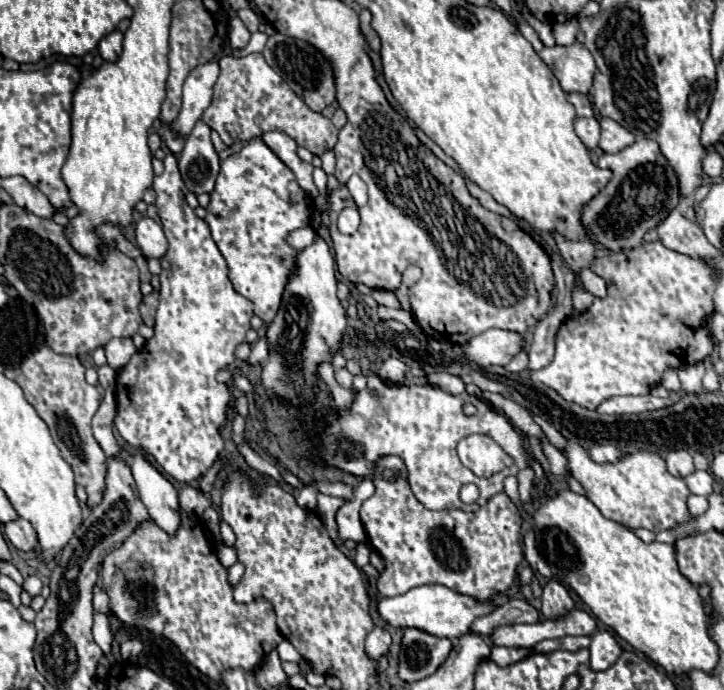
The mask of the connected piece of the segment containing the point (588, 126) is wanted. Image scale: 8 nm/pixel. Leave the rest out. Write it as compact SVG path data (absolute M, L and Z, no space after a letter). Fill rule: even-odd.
M594 116L592 118L576 118L576 134L592 150L598 146L598 140L600 140L600 122Z

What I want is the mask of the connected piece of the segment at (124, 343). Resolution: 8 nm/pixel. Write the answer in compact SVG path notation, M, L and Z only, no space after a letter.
M112 338L112 340L106 344L108 364L110 364L110 368L114 368L116 372L122 370L136 352L138 352L138 350L136 350L136 346L132 344L132 338Z

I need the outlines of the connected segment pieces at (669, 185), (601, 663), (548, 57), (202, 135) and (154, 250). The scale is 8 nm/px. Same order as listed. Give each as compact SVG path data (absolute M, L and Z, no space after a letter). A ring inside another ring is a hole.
M638 140L616 154L602 154L598 166L610 168L614 176L608 186L586 204L586 210L582 210L582 222L590 226L590 234L600 248L636 248L642 244L644 232L654 228L680 202L676 174L654 140Z
M610 632L594 634L588 650L590 650L590 668L596 672L610 668L622 654L622 648L618 646L616 638Z
M576 42L570 48L562 46L542 48L538 56L554 72L564 92L584 92L584 94L590 92L596 66L592 54L582 44Z
M198 120L190 136L186 138L184 150L178 156L182 180L190 192L210 194L214 190L216 176L220 172L220 158L210 140L210 128Z
M148 216L136 224L136 242L146 258L162 258L168 248L162 226Z

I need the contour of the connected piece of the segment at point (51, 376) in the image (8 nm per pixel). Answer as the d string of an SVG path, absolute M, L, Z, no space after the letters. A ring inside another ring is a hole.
M40 346L18 368L4 370L4 376L14 380L22 388L26 400L46 422L56 446L62 452L62 458L72 466L76 484L86 488L88 504L96 506L102 500L102 490L104 490L106 454L98 446L90 422L96 410L100 408L102 396L98 394L96 386L86 382L84 374L86 374L86 366L78 356L60 356L48 346Z

